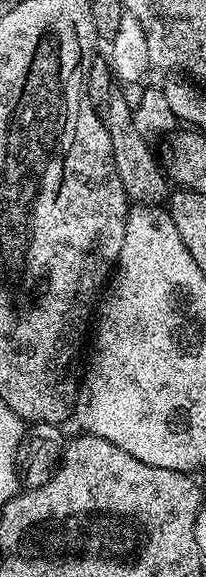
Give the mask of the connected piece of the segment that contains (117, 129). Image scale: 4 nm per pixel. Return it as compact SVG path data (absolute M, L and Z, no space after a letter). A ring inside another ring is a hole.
M109 62L105 63L102 71L109 71L106 74L106 87L110 87L110 95L106 95L106 103L93 103L94 112L100 117L104 129L108 129L108 137L112 137L112 157L116 157L116 173L120 173L126 198L131 204L143 207L165 204L172 191L171 184L165 178L157 179L158 163L154 160L154 151L146 144L149 143L147 136L136 129L133 110L124 101L122 87L116 82ZM102 107L106 107L106 111L102 111Z

